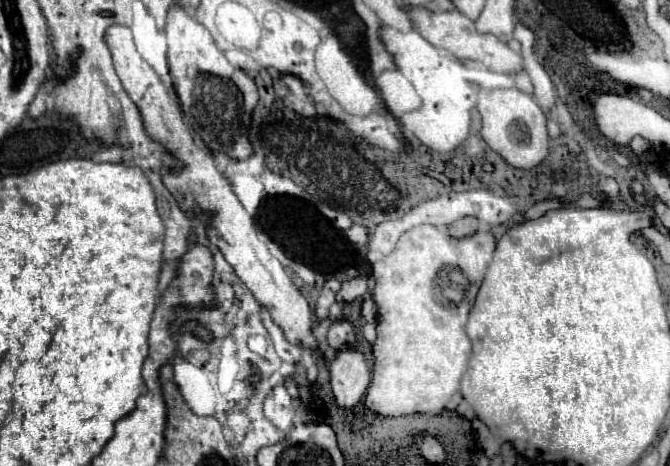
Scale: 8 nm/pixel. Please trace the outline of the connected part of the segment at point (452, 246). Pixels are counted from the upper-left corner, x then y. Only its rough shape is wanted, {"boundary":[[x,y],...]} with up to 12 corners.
{"boundary":[[408,230],[374,264],[378,338],[364,404],[438,415],[462,401],[466,316],[432,284],[480,286],[496,238]]}

